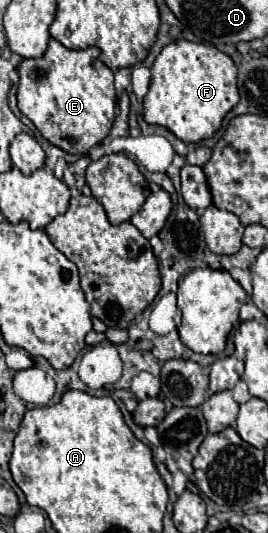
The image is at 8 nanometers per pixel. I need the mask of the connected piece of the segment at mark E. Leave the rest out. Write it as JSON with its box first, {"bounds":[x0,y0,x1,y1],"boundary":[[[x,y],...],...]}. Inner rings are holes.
{"bounds":[17,39,115,155],"boundary":[[[51,39],[45,55],[41,59],[23,59],[19,65],[19,85],[17,85],[17,107],[33,121],[39,133],[59,149],[75,155],[87,155],[91,147],[99,145],[111,131],[115,119],[115,87],[113,71],[101,61],[101,51],[89,47],[85,51],[73,51],[63,47],[59,41]]]}

